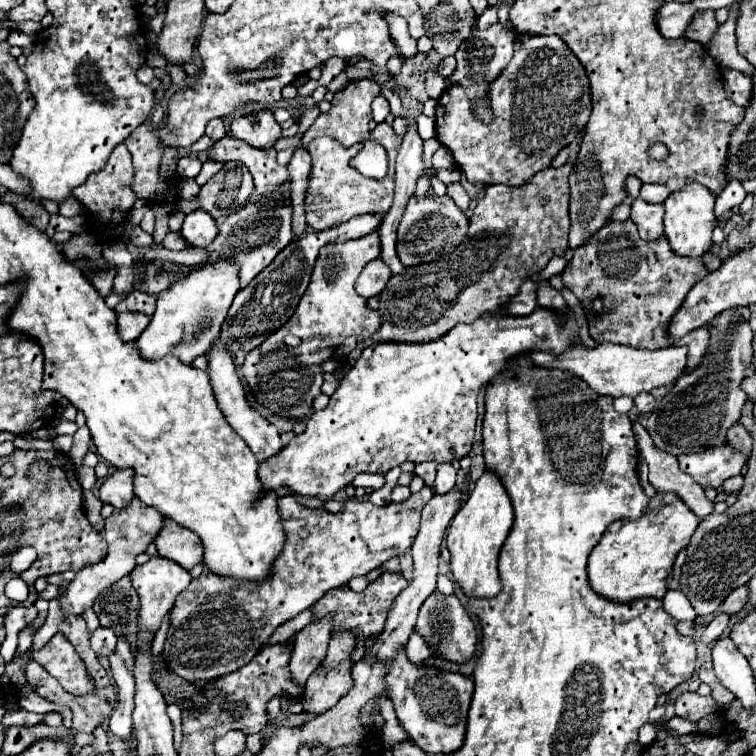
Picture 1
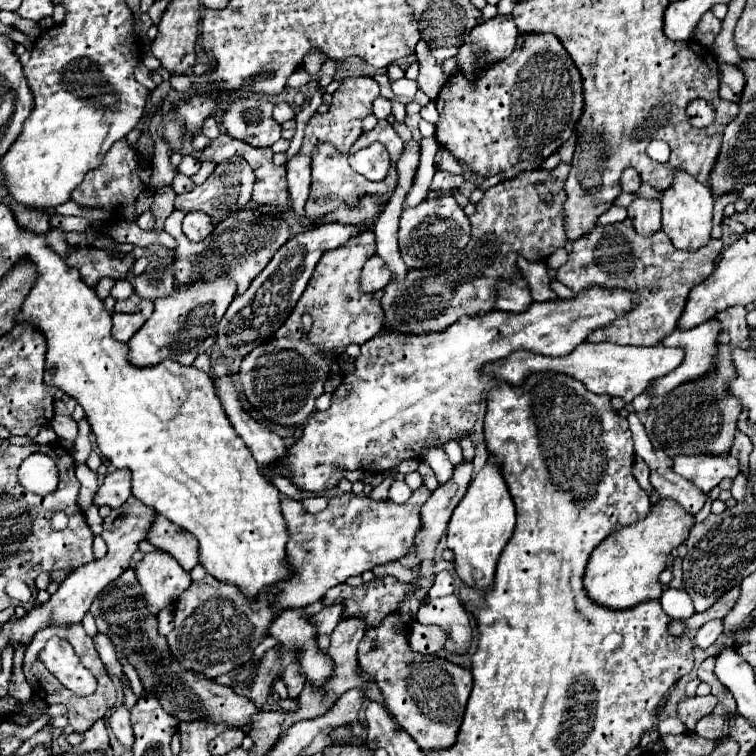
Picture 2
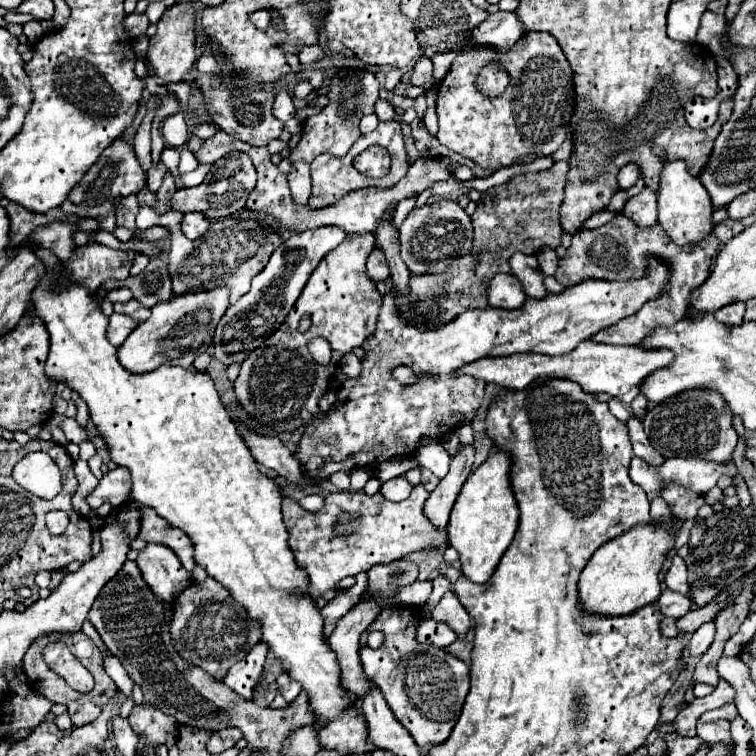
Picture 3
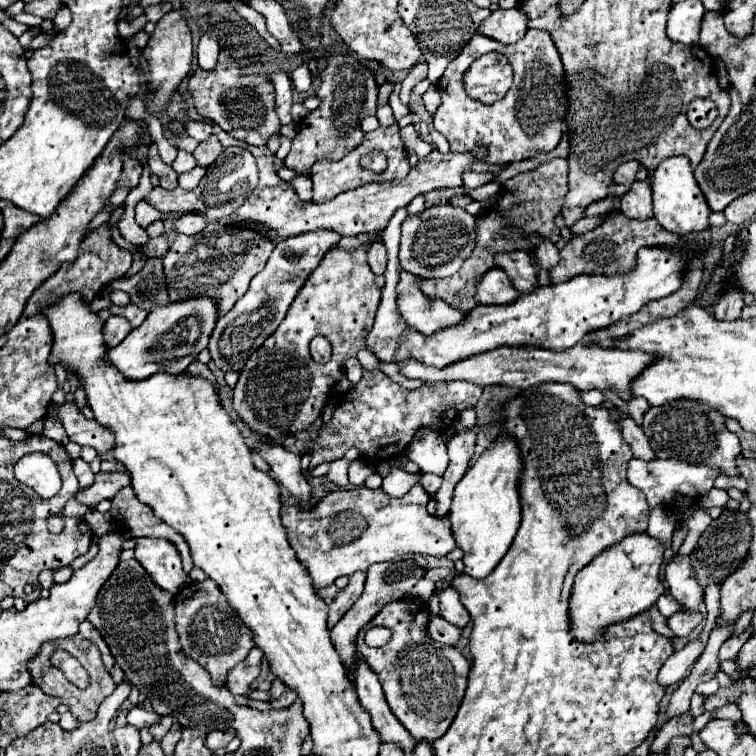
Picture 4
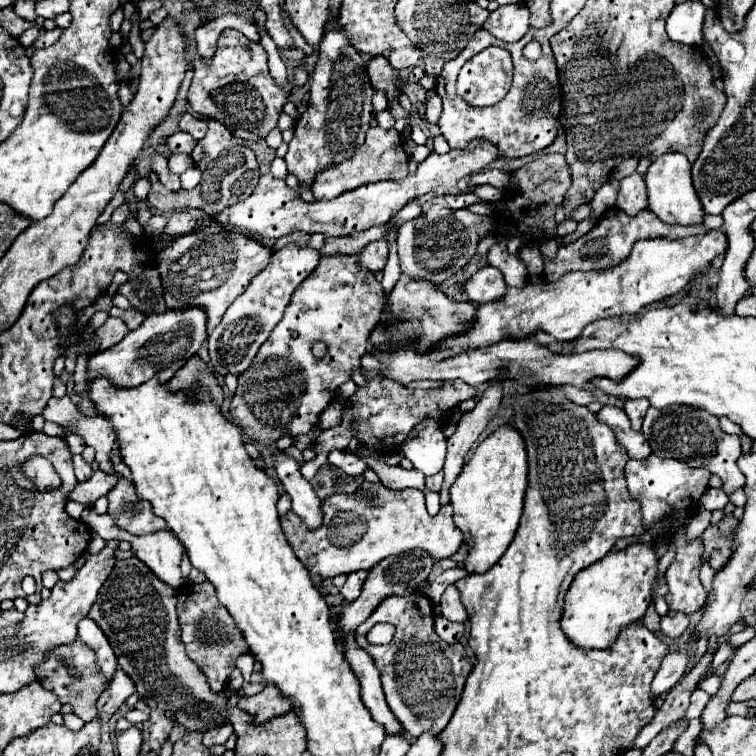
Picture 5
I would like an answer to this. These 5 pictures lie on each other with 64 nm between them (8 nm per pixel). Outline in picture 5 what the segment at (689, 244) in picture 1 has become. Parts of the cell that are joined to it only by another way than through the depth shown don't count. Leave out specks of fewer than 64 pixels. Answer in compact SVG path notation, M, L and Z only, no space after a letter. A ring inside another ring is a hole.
M664 154L662 158L654 160L644 176L648 186L648 208L666 224L680 224L680 226L698 226L704 222L704 208L694 190L692 176L690 176L690 162L684 154Z

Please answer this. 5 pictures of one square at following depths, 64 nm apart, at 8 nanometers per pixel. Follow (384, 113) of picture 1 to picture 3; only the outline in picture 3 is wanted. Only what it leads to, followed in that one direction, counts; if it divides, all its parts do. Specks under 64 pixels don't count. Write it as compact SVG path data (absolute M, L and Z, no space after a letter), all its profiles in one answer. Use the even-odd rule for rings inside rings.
M378 98L378 102L376 102L376 112L374 112L374 114L378 116L378 120L394 120L394 106L392 106L388 100Z

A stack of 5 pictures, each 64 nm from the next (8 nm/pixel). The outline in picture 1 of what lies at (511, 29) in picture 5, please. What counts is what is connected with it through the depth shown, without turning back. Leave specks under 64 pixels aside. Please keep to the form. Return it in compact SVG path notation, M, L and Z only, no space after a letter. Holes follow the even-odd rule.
M492 24L486 30L474 30L472 32L472 40L474 40L474 48L472 50L460 50L454 54L456 56L456 70L452 72L452 76L448 76L448 86L452 84L460 84L466 94L468 100L472 102L472 110L474 116L480 118L484 124L490 124L494 120L494 114L490 110L490 102L488 102L488 94L490 94L490 84L494 82L494 78L498 78L504 68L510 64L512 60L512 52L514 52L514 34L510 30L506 30L502 24Z

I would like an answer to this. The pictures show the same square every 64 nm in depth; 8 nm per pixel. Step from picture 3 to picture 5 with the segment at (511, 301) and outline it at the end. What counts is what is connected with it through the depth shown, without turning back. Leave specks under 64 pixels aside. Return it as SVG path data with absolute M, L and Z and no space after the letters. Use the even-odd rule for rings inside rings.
M486 266L478 270L474 278L470 278L470 282L466 282L464 292L474 304L486 304L486 302L500 300L502 296L506 296L504 274L494 266Z

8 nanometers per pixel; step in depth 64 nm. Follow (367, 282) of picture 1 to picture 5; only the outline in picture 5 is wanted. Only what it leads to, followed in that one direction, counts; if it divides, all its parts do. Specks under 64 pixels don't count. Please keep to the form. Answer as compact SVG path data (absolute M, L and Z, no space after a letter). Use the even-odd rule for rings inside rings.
M384 238L368 244L360 252L360 264L372 272L380 272L386 266L386 258L388 258L388 242Z

